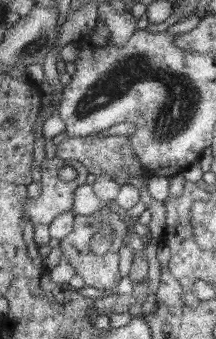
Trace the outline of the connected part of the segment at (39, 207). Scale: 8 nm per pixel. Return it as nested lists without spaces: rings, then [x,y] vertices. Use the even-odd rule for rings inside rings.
[[[45,157],[41,164],[42,192],[38,198],[27,198],[22,205],[22,212],[32,225],[49,225],[59,215],[72,211],[74,191],[85,183],[88,169],[77,161],[70,160],[71,167],[77,169],[78,177],[69,181],[58,178],[58,171],[66,164],[62,157],[49,160]]]

